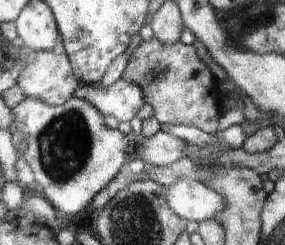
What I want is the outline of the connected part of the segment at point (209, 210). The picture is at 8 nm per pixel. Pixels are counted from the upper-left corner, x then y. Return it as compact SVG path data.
M179 179L165 187L165 203L178 217L198 224L215 217L225 209L225 199L199 181Z

